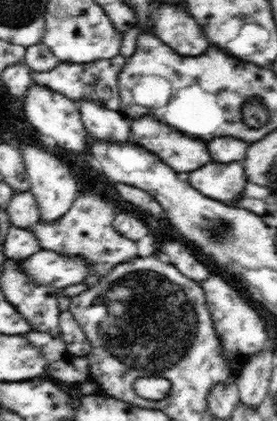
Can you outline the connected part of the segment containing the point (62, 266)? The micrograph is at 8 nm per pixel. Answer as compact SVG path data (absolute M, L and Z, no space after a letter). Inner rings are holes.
M39 250L20 265L25 276L38 285L48 285L61 290L80 284L89 275L88 262L77 255L60 255L52 250Z

